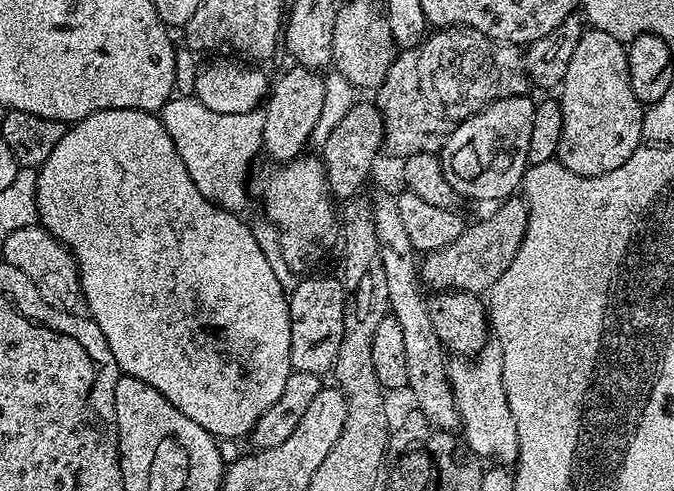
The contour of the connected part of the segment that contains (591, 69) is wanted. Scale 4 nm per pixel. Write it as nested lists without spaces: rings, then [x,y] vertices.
[[[589,27],[566,66],[566,78],[558,89],[562,110],[562,138],[556,159],[566,170],[583,176],[601,176],[618,170],[642,138],[645,105],[630,86],[630,66],[625,41]]]

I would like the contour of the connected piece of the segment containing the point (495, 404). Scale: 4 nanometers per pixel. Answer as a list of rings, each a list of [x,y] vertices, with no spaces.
[[[489,339],[488,345],[475,358],[448,360],[448,381],[458,406],[462,423],[462,439],[477,457],[493,456],[500,466],[512,466],[520,459],[518,454],[518,426],[510,414],[510,402],[504,385],[504,363],[500,341]]]

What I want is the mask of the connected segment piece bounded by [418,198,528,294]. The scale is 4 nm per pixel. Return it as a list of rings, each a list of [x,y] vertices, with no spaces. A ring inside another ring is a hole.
[[[509,198],[497,208],[500,209],[490,213],[485,220],[477,224],[469,223],[464,232],[454,242],[450,242],[450,246],[442,246],[442,250],[427,253],[419,261],[420,283],[425,289],[484,294],[494,286],[494,282],[498,282],[498,278],[502,278],[502,274],[506,274],[526,234],[528,202],[523,198]]]

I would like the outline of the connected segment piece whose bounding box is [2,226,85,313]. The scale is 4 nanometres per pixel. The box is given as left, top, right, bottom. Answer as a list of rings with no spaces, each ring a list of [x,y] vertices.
[[[25,226],[22,230],[14,230],[10,238],[2,241],[2,248],[4,248],[3,263],[18,266],[18,270],[22,270],[22,274],[26,274],[30,282],[34,282],[38,294],[42,294],[47,304],[70,313],[85,307],[84,297],[80,294],[80,277],[71,252],[59,244],[45,228]]]

